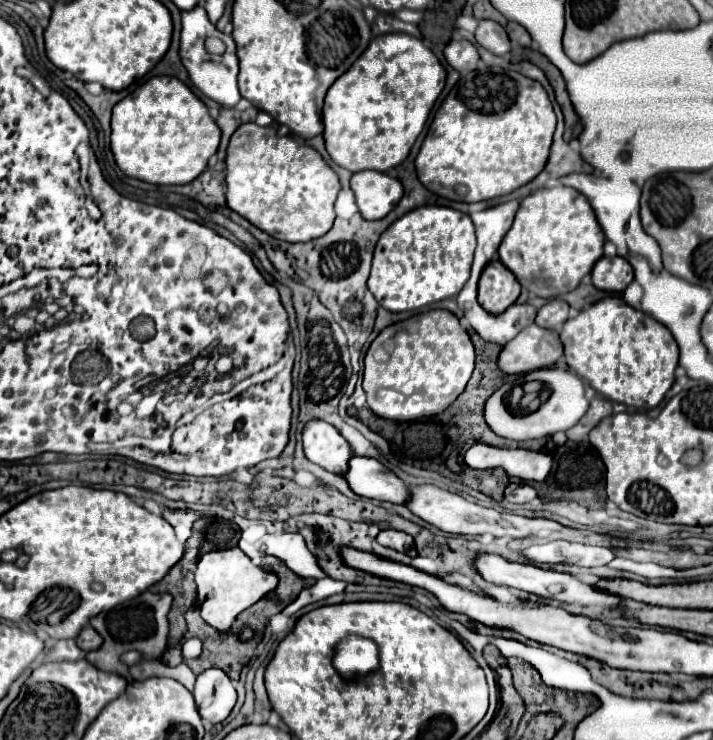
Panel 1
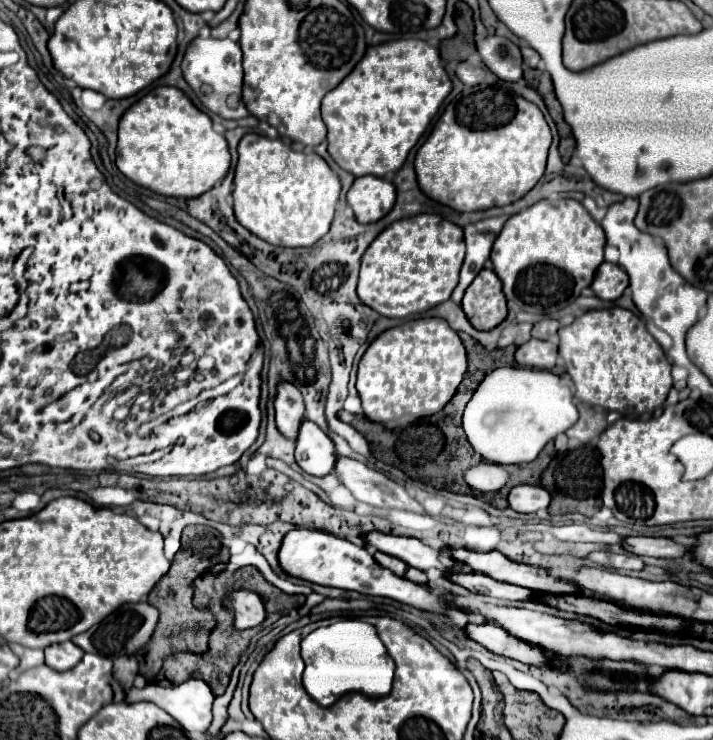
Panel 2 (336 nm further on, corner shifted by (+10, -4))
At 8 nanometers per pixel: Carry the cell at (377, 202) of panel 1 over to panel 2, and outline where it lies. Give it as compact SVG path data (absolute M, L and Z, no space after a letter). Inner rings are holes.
M360 176L348 190L348 204L352 206L360 224L370 224L386 216L396 200L394 184L386 178Z

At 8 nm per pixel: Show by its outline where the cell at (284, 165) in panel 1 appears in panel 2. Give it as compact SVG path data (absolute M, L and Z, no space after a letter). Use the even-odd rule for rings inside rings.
M246 134L238 144L238 166L234 176L234 214L236 220L258 238L274 246L314 246L332 224L334 208L340 196L340 180L322 156L296 152L284 140L270 140L258 134Z

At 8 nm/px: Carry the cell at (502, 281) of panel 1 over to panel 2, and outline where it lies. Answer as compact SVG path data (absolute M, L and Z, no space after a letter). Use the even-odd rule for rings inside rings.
M480 270L476 280L466 288L462 310L476 330L492 330L506 318L508 308L502 282L492 270Z

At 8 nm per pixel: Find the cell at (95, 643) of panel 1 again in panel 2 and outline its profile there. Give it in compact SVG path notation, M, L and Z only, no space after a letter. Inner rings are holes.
M62 642L62 644L52 644L44 650L44 656L46 656L46 664L58 672L64 672L64 670L70 670L74 668L80 658L84 656L84 652L72 644L72 642Z

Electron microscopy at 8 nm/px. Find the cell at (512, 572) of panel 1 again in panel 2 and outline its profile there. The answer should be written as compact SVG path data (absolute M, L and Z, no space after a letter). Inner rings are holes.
M378 530L362 534L362 542L366 546L372 546L378 552L396 556L404 560L408 566L418 568L418 570L430 570L438 568L440 572L454 572L456 562L452 556L442 550L442 548L430 548L422 544L418 538L406 538L406 536L394 536L394 534L384 534Z

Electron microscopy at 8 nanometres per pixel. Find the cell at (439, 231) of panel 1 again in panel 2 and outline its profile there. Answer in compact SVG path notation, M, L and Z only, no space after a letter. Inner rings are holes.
M416 214L390 224L364 252L358 296L386 318L404 318L426 312L450 298L458 286L460 266L465 258L464 232L438 214Z

